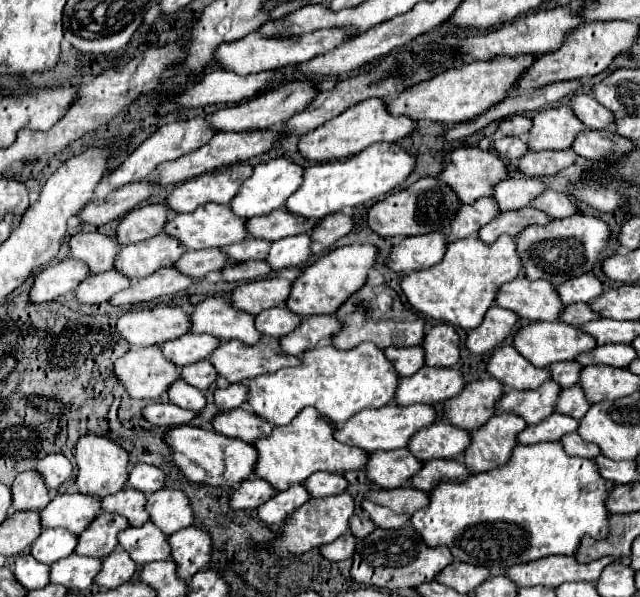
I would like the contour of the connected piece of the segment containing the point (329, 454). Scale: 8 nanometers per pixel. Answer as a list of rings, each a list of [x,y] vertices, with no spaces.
[[[314,407],[302,409],[290,425],[274,427],[268,437],[260,437],[254,447],[258,451],[258,461],[254,465],[254,473],[258,479],[268,481],[276,491],[290,487],[292,483],[302,483],[316,471],[328,473],[344,473],[344,471],[358,471],[366,465],[366,451],[350,445],[342,445],[332,437],[334,425],[324,419]]]

